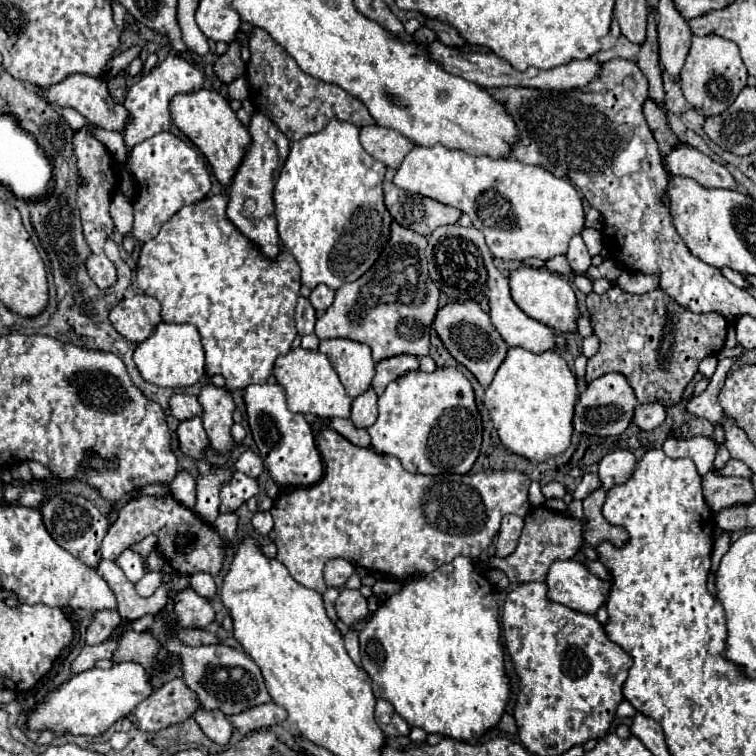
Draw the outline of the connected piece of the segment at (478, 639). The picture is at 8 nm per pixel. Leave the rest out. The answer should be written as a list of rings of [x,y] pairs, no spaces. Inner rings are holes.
[[[457,556],[453,562],[429,574],[405,582],[399,592],[379,604],[373,618],[359,632],[363,670],[373,680],[373,694],[389,700],[411,728],[417,726],[427,734],[435,732],[455,740],[477,738],[497,726],[509,700],[509,678],[503,666],[499,634],[499,612],[493,586],[475,570],[471,558]]]

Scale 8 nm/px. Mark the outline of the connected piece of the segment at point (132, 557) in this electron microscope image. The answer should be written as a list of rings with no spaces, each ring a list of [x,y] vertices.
[[[127,550],[123,552],[115,564],[125,572],[125,576],[131,580],[131,582],[139,582],[143,576],[145,576],[145,566],[143,566],[143,558],[141,554],[133,552],[133,550]]]

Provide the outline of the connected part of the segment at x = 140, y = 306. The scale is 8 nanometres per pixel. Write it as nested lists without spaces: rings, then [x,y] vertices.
[[[135,294],[133,298],[123,298],[109,312],[113,328],[125,336],[129,342],[143,342],[149,338],[153,328],[161,322],[161,306],[155,298],[147,294]]]

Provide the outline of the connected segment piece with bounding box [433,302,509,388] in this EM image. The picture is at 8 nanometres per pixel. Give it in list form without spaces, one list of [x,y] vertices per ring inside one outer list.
[[[457,302],[457,304],[447,304],[445,308],[439,308],[435,322],[433,322],[439,338],[451,352],[451,356],[461,362],[465,368],[473,372],[473,376],[479,380],[483,388],[487,388],[503,362],[503,356],[507,352],[505,340],[501,340],[499,332],[493,328],[489,322],[489,314],[485,314],[477,302]]]

